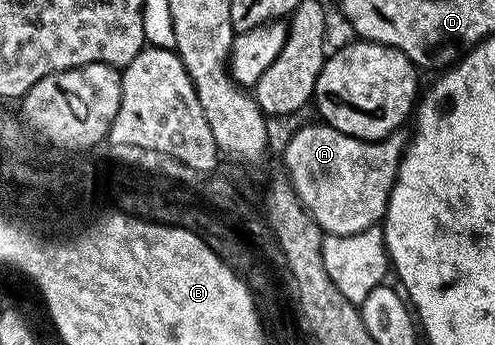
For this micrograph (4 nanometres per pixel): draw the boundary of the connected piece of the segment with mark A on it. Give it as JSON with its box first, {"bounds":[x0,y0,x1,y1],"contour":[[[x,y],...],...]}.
{"bounds":[284,122,400,236],"contour":[[[323,122],[300,128],[284,148],[286,179],[302,206],[325,233],[354,236],[379,225],[396,181],[400,145],[396,139],[359,140]]]}

